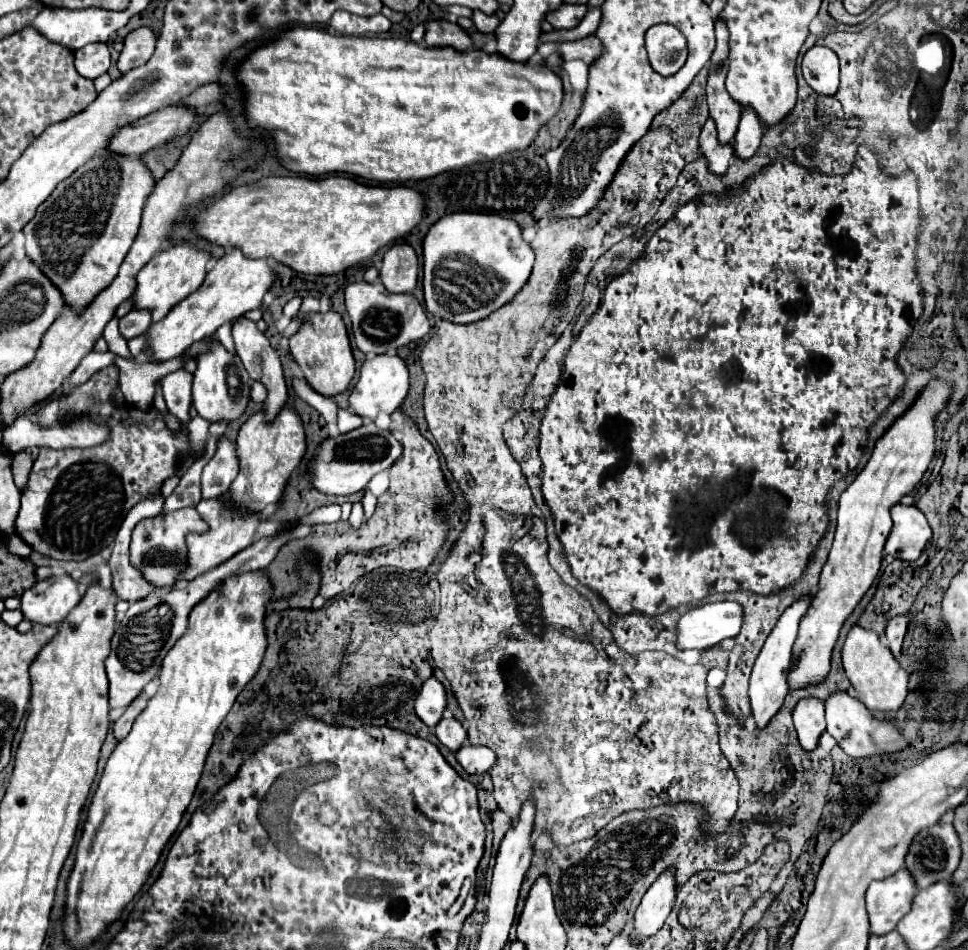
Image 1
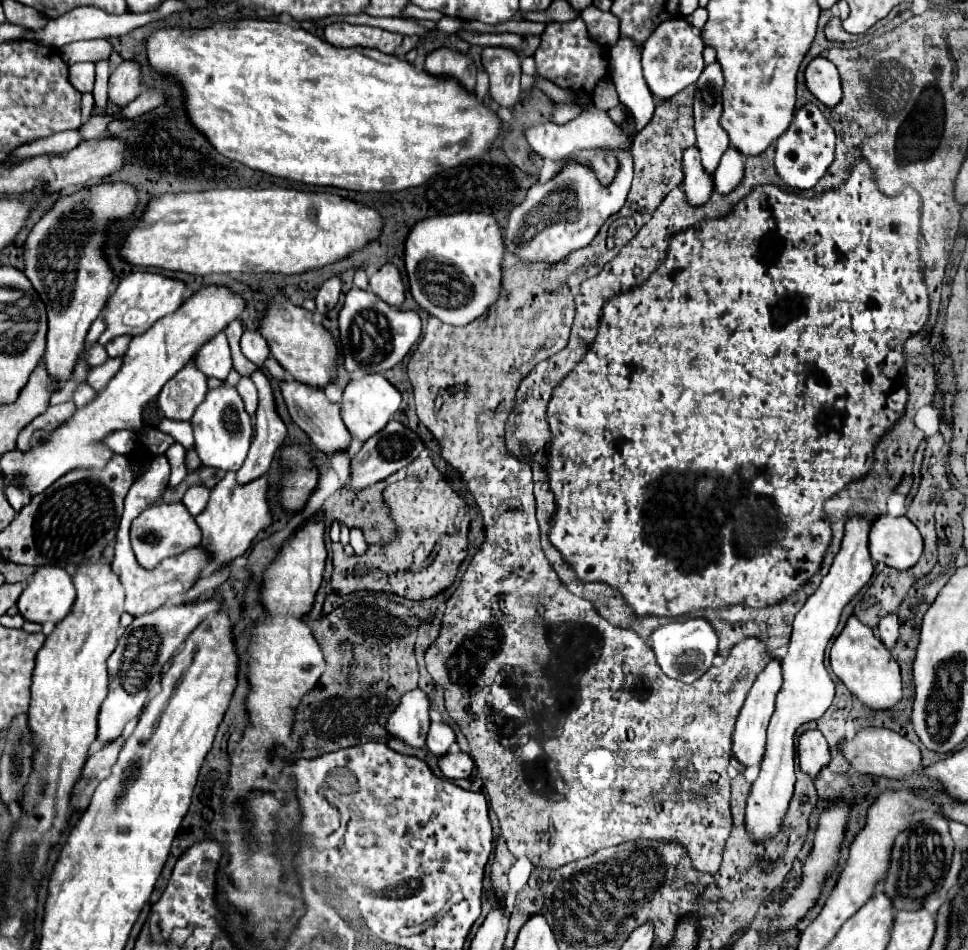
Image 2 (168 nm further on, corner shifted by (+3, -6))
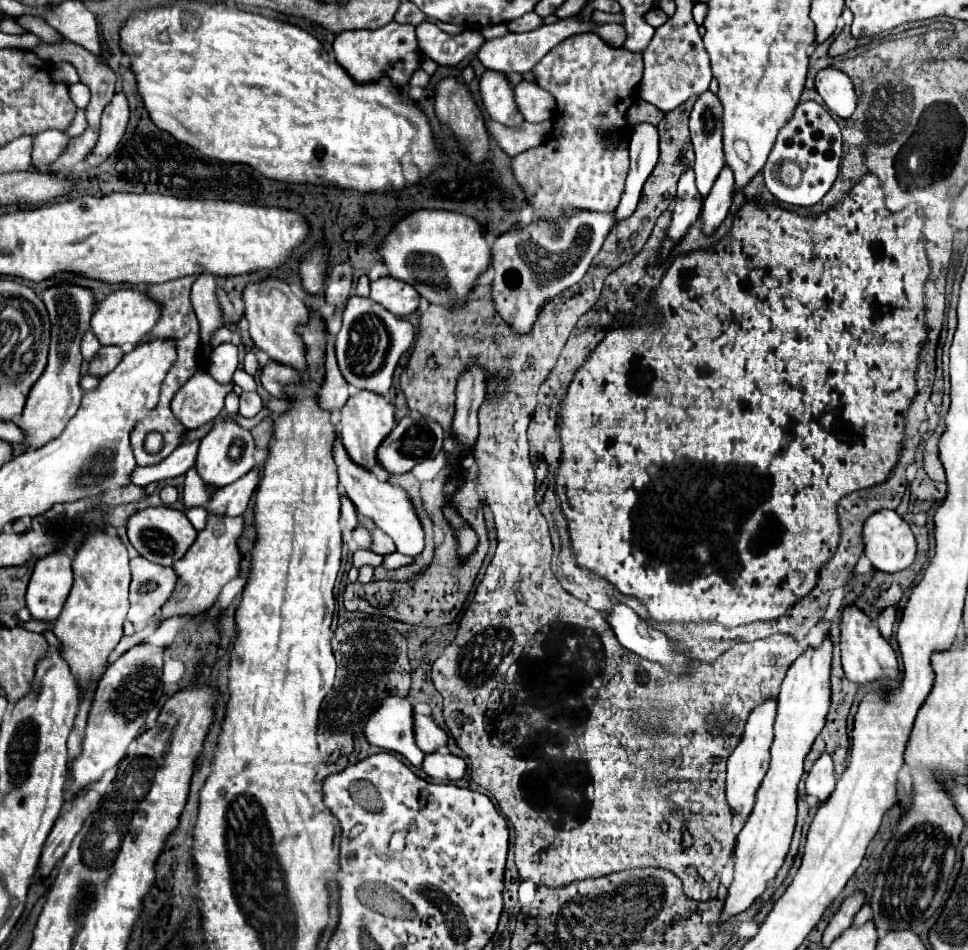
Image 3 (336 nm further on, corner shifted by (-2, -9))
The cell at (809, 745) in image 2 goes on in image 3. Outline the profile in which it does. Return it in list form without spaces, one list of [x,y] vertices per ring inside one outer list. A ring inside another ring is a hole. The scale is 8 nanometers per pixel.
[[[823,754],[811,768],[807,776],[807,794],[817,798],[817,804],[827,802],[827,798],[835,790],[835,778],[833,778],[833,760],[829,754]]]

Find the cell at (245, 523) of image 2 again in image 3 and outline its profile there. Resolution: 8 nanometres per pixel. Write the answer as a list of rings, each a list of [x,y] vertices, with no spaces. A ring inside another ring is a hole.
[[[209,518],[207,530],[199,532],[185,558],[173,564],[173,570],[177,574],[177,586],[169,600],[163,604],[161,612],[155,616],[157,622],[165,622],[173,616],[197,616],[207,612],[215,604],[215,598],[221,588],[239,574],[241,556],[237,550],[237,538],[241,536],[241,532],[243,518]],[[217,526],[223,526],[223,530],[217,532]]]

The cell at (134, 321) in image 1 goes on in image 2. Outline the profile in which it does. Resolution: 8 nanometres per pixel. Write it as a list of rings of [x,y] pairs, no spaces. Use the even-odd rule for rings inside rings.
[[[122,335],[122,337],[112,339],[112,343],[106,345],[108,355],[110,355],[110,357],[120,357],[120,355],[124,355],[126,349],[128,349],[128,343],[130,343],[130,341],[132,341],[132,337],[128,337],[128,335]]]

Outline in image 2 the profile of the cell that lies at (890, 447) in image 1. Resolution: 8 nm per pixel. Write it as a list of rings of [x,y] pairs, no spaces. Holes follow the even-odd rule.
[[[850,515],[844,523],[844,539],[838,555],[832,561],[828,575],[822,579],[814,595],[808,597],[802,611],[794,617],[794,631],[788,643],[788,653],[782,659],[784,683],[776,697],[776,711],[768,725],[768,743],[762,759],[760,775],[754,781],[746,805],[746,827],[756,841],[774,835],[780,829],[794,791],[794,735],[796,729],[824,715],[834,699],[834,681],[824,667],[824,649],[832,639],[844,607],[872,579],[874,563],[868,549],[868,533],[872,519],[868,515]]]

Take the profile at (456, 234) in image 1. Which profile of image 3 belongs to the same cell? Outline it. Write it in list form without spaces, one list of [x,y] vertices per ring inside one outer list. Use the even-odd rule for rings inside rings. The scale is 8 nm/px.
[[[415,210],[383,238],[381,262],[389,276],[411,284],[431,304],[461,306],[475,278],[489,266],[491,250],[473,218],[449,210]]]

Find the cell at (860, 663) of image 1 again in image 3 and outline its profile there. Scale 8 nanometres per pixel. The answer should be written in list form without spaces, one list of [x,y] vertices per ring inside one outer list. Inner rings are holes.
[[[851,604],[851,606],[847,606],[843,610],[843,616],[841,616],[841,642],[839,642],[839,646],[841,646],[841,662],[843,662],[845,676],[851,682],[867,684],[867,682],[879,680],[883,676],[897,678],[899,662],[897,662],[897,656],[895,656],[893,648],[879,634],[875,622],[867,614],[863,614],[855,604]]]

